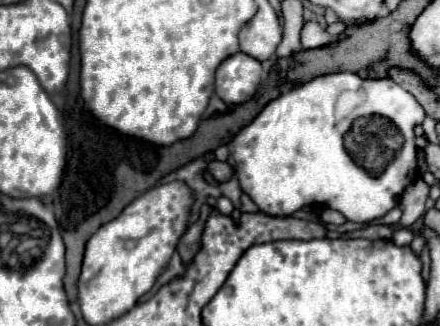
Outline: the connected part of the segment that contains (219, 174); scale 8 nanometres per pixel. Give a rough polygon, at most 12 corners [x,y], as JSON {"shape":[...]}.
{"shape":[[213,160],[211,174],[219,182],[233,176],[233,166]]}

